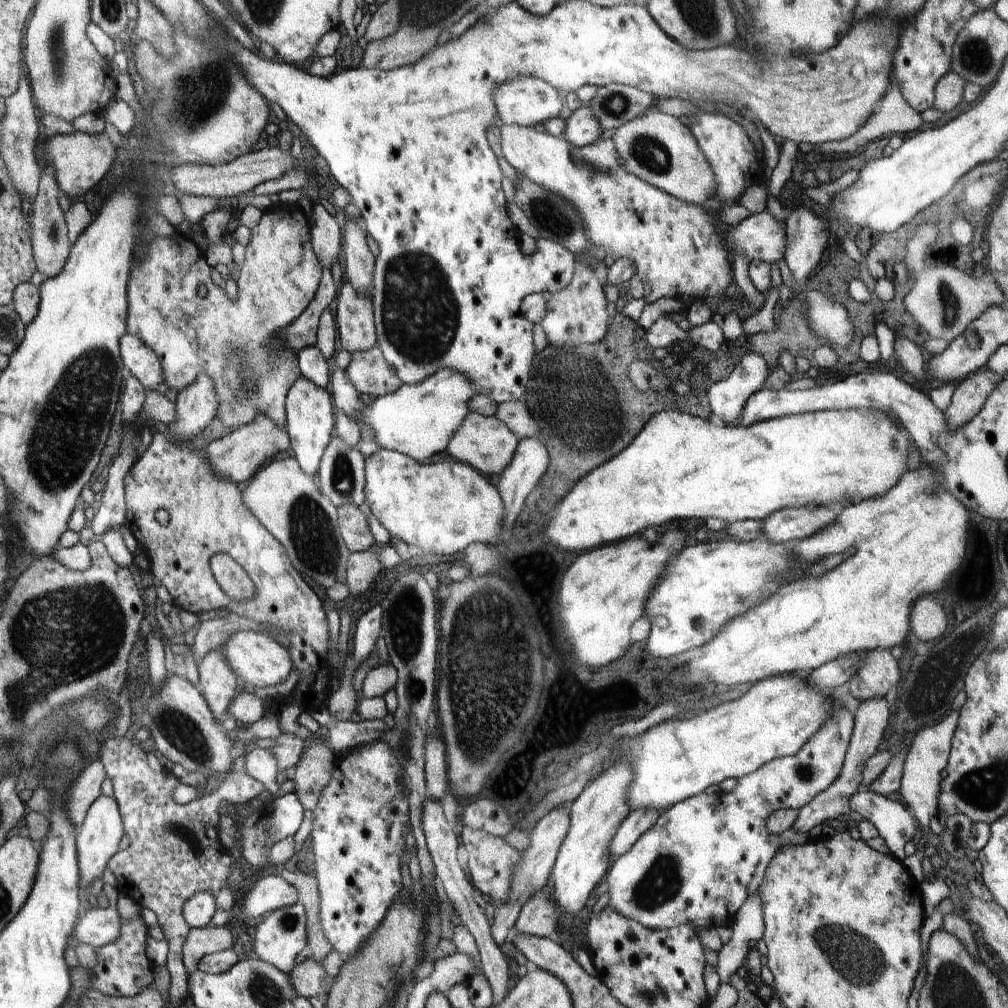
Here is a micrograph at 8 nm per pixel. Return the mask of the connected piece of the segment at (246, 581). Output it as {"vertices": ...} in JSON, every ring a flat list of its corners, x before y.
{"vertices":[[214,555,209,565,216,582,232,600,249,601,255,597,252,579,230,555]]}

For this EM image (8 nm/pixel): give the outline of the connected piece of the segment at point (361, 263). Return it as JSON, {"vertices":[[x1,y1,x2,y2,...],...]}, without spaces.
{"vertices":[[347,218,343,235,344,266,346,268,346,282,358,294,372,296,375,257,366,244,367,232,360,228,360,224]]}

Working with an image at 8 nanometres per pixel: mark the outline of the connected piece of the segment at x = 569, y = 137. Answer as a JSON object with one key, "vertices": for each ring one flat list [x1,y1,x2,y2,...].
{"vertices":[[588,104,576,109,565,121,566,126,562,137,577,147,591,145,602,136,603,128]]}

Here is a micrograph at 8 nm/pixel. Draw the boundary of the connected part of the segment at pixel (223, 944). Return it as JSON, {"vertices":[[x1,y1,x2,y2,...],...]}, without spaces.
{"vertices":[[191,927,182,951,187,981,190,982,190,975,199,969,197,964,203,956,229,949,232,945,230,931,224,927,203,929]]}

